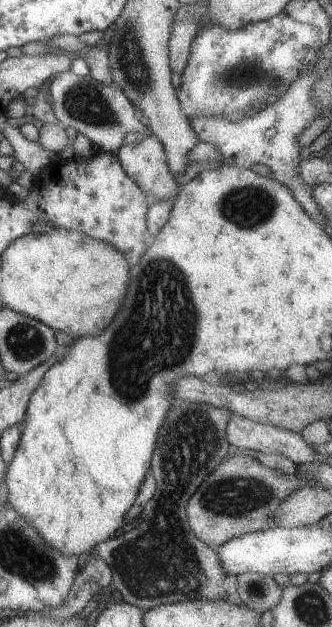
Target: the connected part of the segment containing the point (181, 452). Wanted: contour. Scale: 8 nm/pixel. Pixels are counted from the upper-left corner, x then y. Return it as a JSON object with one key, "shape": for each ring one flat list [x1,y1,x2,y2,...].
{"shape":[[183,401,173,404,163,417,150,458,148,473,153,474,157,490,140,512,143,514,143,520,135,528,123,529,102,542,101,558,110,566,112,574,110,587,121,594,121,600,124,603,137,605,141,610,146,611,165,603,197,599,211,599,212,601,227,599,220,586,227,574,219,566,215,548,196,539,193,531,190,531,186,519,186,504,205,476,232,452,233,449,226,441,225,434,226,424,231,416,233,414,228,408]]}

